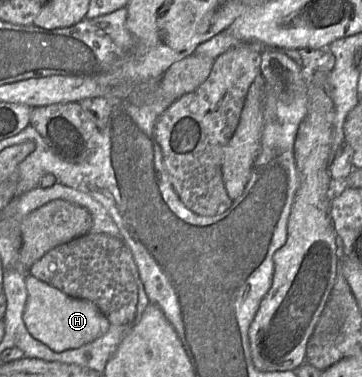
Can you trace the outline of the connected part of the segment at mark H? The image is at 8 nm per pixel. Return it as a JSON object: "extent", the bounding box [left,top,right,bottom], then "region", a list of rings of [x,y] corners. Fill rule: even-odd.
{"extent":[23,274,110,352],"region":[[[31,274],[26,275],[25,283],[27,300],[23,311],[24,324],[32,336],[52,350],[62,352],[79,348],[108,331],[110,322],[92,301],[66,294]]]}

